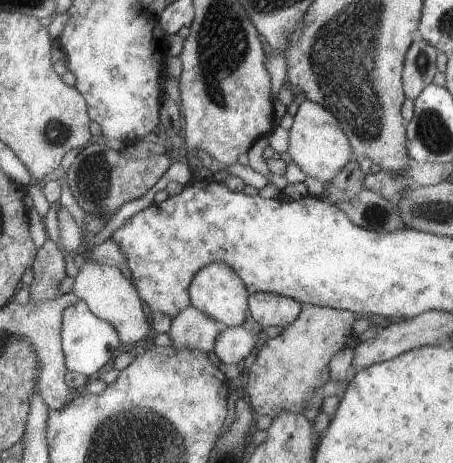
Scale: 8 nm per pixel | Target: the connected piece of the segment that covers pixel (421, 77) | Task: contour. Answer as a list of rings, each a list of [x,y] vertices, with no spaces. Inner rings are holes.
[[[420,37],[409,44],[401,68],[401,84],[405,99],[415,100],[435,76],[435,56],[437,50]]]

